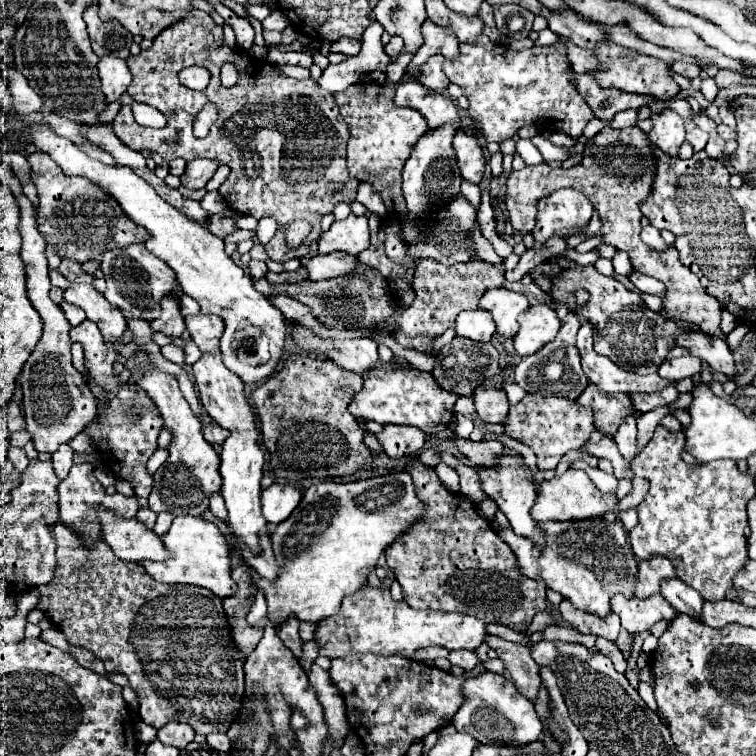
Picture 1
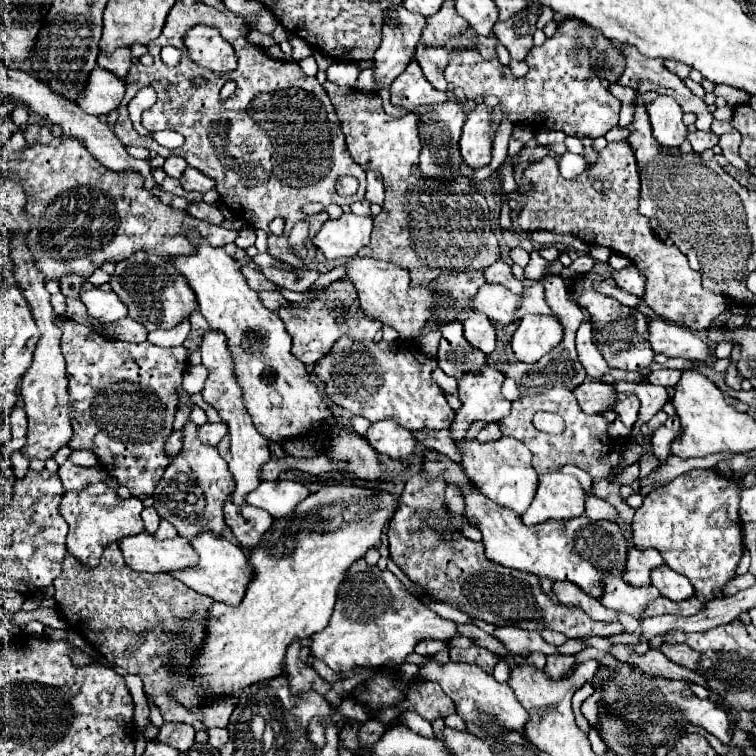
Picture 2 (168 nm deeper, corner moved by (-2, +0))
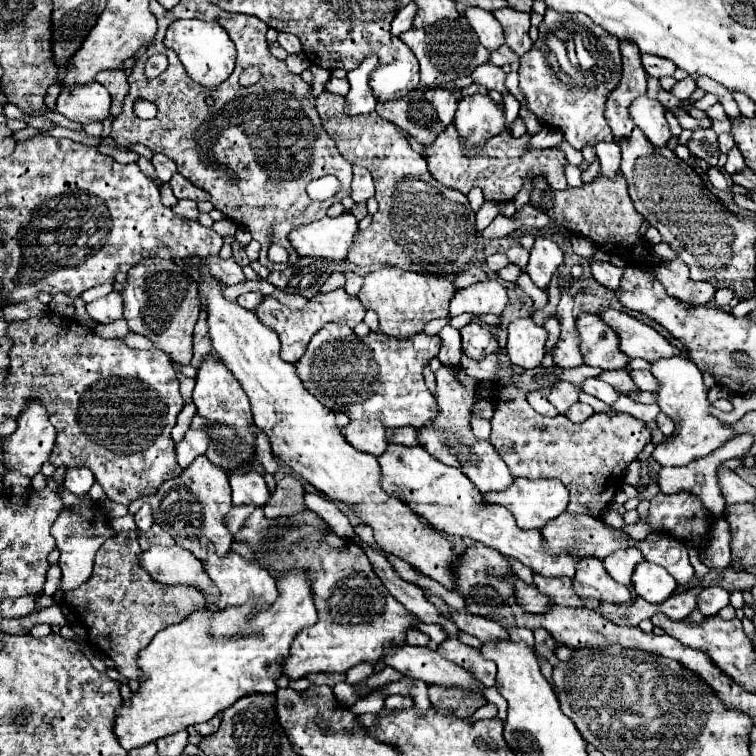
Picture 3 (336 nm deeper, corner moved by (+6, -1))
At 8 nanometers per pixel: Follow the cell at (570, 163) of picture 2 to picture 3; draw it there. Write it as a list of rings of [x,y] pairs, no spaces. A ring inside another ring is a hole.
[[[451,125],[449,129],[445,129],[445,133],[441,133],[435,139],[435,145],[425,147],[425,157],[429,161],[429,173],[439,183],[457,189],[461,193],[469,193],[473,185],[479,185],[483,189],[485,199],[493,201],[511,201],[519,193],[527,173],[531,177],[543,173],[553,189],[565,189],[565,173],[563,173],[565,155],[555,147],[537,151],[537,149],[525,149],[525,145],[527,145],[527,133],[519,139],[511,137],[511,133],[503,133],[493,137],[489,143],[481,145],[481,153],[473,153],[473,157],[469,157],[469,153],[461,153],[457,131]]]

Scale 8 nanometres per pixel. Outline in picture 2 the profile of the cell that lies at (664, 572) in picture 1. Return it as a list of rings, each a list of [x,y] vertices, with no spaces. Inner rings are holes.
[[[629,546],[629,556],[627,556],[627,566],[625,566],[625,578],[629,584],[633,586],[645,586],[651,584],[649,580],[649,572],[655,566],[661,566],[663,558],[657,550],[647,548],[647,550],[639,550],[635,546]]]

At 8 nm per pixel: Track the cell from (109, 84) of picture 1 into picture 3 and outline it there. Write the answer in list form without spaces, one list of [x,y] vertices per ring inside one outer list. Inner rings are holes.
[[[97,81],[65,87],[57,99],[57,111],[81,125],[103,121],[105,117],[109,117],[109,107],[111,97]]]

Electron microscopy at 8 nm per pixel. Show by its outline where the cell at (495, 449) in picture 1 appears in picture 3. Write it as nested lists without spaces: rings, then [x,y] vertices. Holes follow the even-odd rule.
[[[415,427],[387,429],[387,437],[389,437],[389,443],[399,443],[399,445],[419,445],[417,429],[415,429]]]

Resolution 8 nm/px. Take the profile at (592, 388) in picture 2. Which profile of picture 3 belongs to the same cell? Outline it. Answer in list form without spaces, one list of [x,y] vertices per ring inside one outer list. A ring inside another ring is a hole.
[[[559,381],[559,385],[551,387],[551,393],[547,395],[547,399],[555,405],[559,413],[567,413],[571,405],[579,401],[579,393],[581,393],[581,387],[567,383],[567,381]]]

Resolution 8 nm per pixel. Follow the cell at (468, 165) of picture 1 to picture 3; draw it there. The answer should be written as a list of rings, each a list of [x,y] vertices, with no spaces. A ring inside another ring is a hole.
[[[471,95],[459,101],[459,109],[455,113],[455,129],[465,151],[471,151],[491,137],[499,135],[503,127],[503,107],[499,107],[491,97]]]

